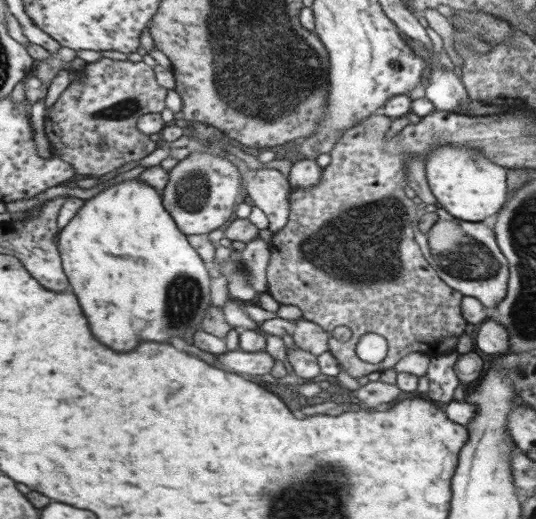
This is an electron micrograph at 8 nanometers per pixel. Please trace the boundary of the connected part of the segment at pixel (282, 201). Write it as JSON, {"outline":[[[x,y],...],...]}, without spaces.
{"outline":[[[246,168],[243,182],[253,204],[267,217],[267,229],[274,233],[285,226],[290,216],[288,178],[276,169]]]}

